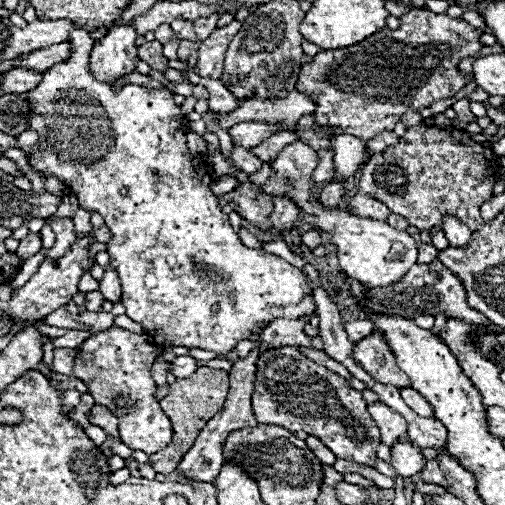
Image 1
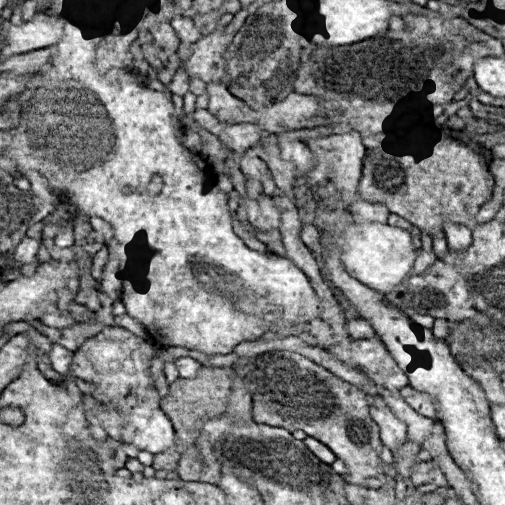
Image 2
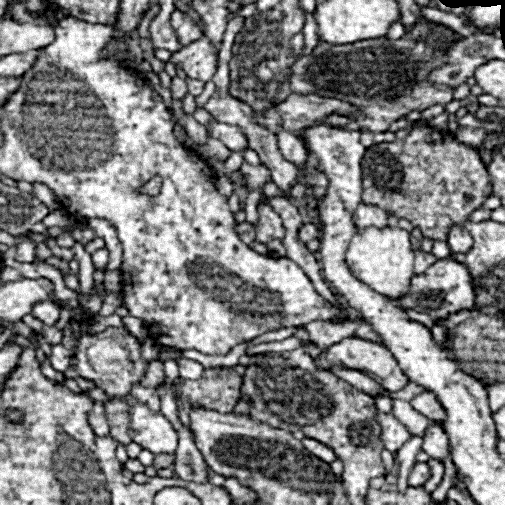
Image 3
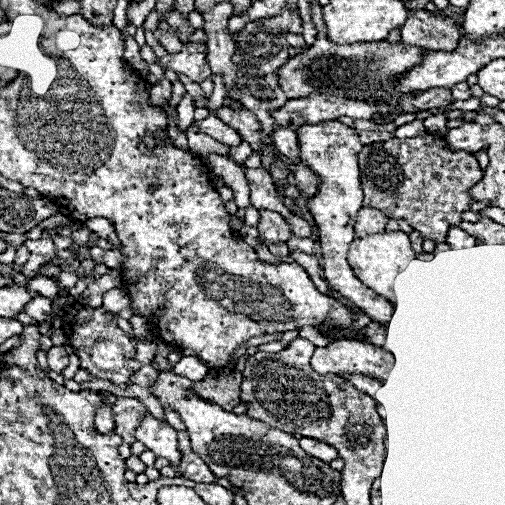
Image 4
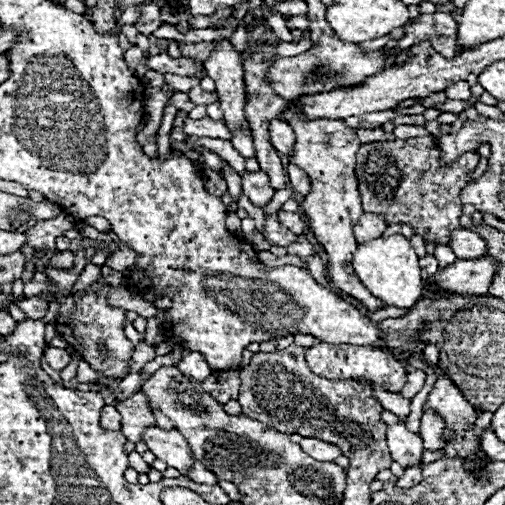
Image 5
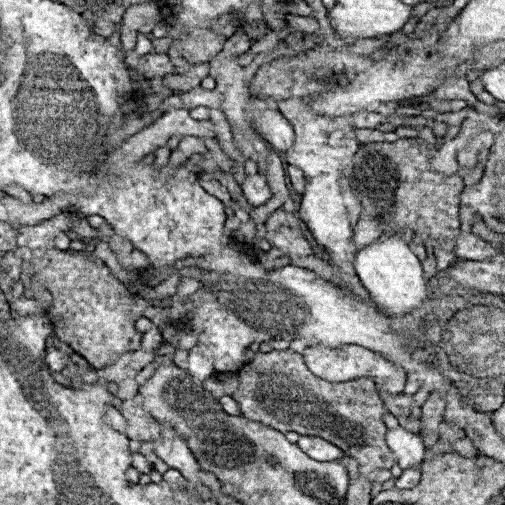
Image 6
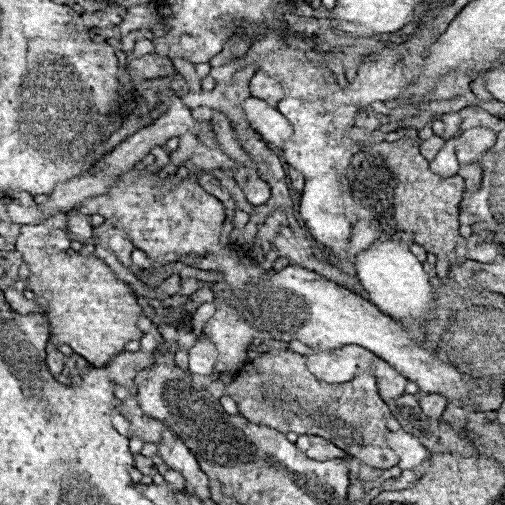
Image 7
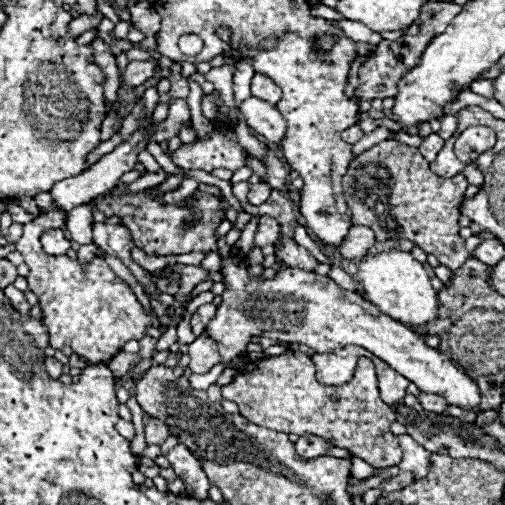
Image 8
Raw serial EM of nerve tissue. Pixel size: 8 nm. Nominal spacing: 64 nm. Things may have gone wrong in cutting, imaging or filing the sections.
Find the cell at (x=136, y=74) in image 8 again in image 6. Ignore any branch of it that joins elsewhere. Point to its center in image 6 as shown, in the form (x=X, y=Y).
(x=153, y=65)

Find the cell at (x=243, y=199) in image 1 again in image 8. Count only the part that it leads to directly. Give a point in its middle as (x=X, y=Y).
(x=295, y=256)

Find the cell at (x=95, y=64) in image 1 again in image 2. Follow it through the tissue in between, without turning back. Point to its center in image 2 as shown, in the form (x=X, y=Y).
(x=116, y=51)

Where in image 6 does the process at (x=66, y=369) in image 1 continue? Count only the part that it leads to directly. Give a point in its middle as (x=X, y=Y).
(x=56, y=361)

